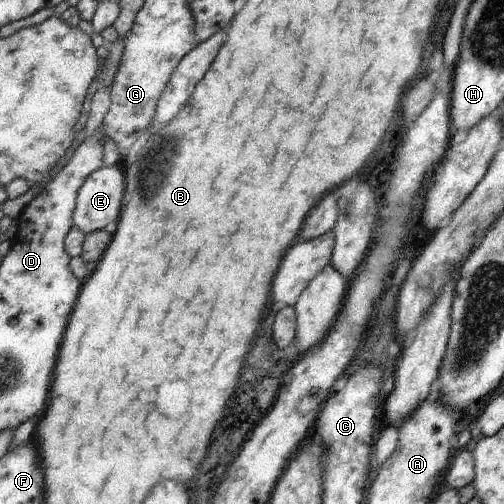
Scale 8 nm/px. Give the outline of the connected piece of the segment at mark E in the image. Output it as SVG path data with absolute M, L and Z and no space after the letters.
M114 164L93 172L78 192L78 204L74 212L74 226L87 235L105 230L111 222L118 222L126 192L126 173Z

